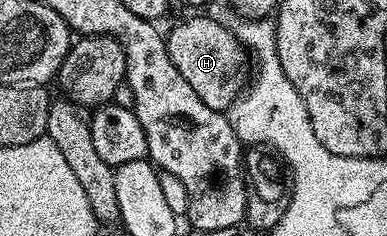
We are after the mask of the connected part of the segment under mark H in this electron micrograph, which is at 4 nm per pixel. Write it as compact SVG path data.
M192 17L189 21L178 22L172 30L167 30L166 40L170 63L174 63L174 67L178 67L178 72L182 74L182 79L186 79L190 87L194 87L198 99L202 99L202 103L206 103L206 107L211 109L231 110L233 101L236 100L246 81L246 73L244 77L246 47L236 38L235 32L212 17Z

